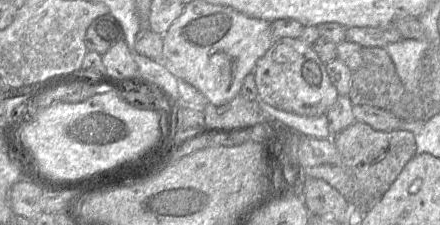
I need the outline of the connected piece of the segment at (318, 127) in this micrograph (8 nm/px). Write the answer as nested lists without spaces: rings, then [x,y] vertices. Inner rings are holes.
[[[258,101],[260,109],[273,118],[280,120],[284,126],[292,131],[316,137],[318,139],[332,139],[326,115],[319,117],[305,117],[276,109],[263,101]]]

